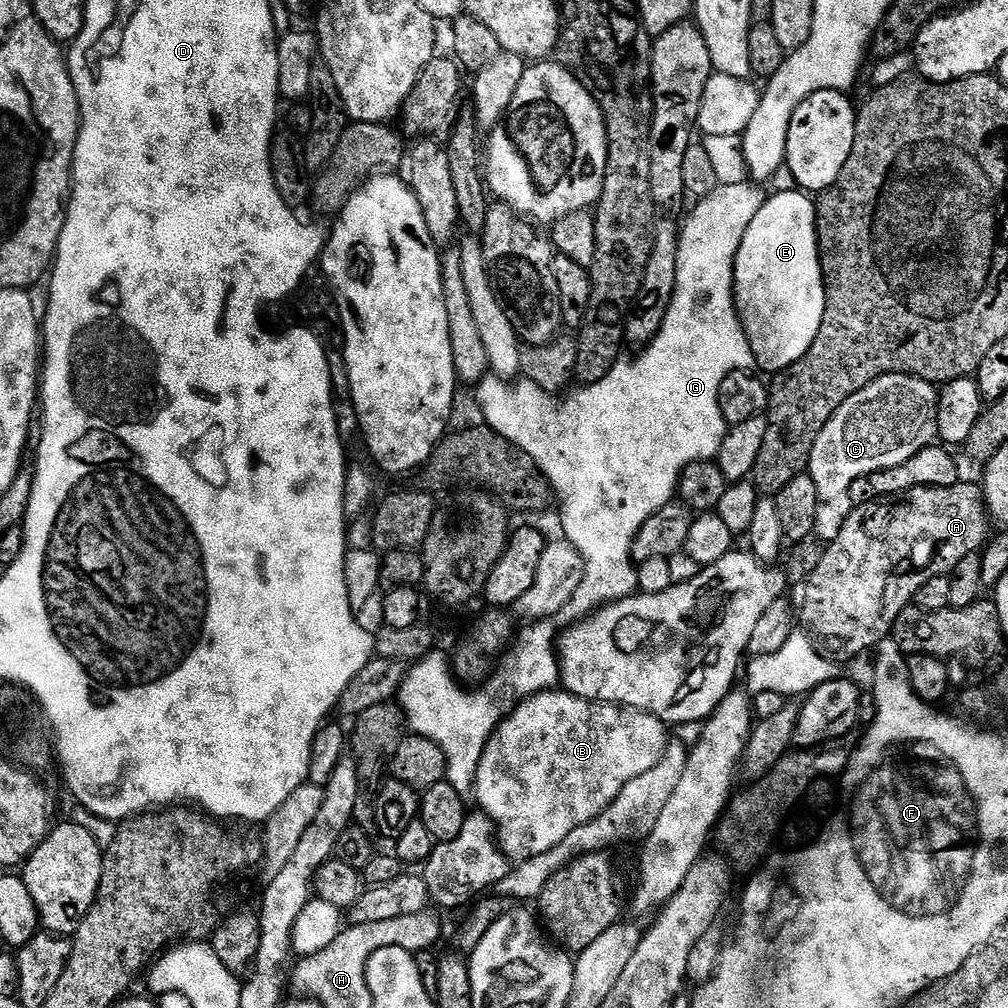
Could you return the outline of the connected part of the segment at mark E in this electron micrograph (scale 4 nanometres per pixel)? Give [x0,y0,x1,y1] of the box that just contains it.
[735,195,828,374]

